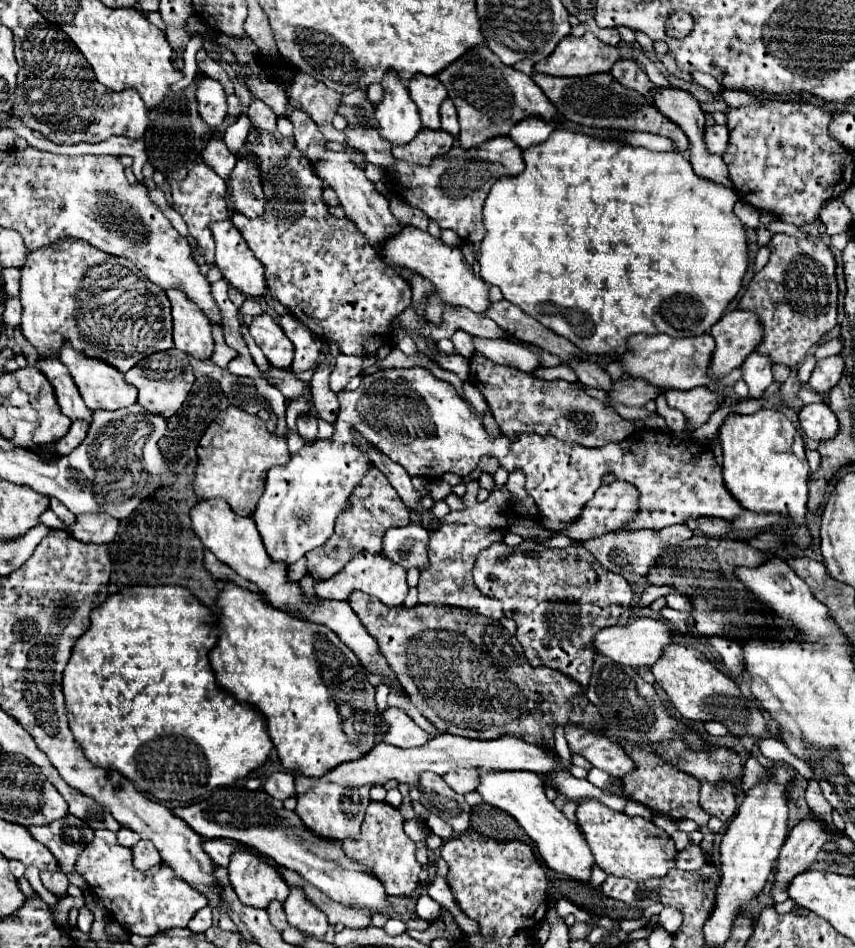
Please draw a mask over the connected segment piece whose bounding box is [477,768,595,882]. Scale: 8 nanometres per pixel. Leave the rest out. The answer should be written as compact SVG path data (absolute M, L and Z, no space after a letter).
M477 768L479 774L479 786L477 792L483 796L483 800L499 810L505 810L511 814L519 826L529 834L529 838L535 842L541 858L549 868L555 872L565 874L567 878L587 882L589 880L589 870L595 864L593 854L589 850L589 844L585 842L583 834L579 828L569 822L559 808L551 800L547 800L543 788L543 778L535 772L525 772L525 770L503 770L503 772L485 772Z

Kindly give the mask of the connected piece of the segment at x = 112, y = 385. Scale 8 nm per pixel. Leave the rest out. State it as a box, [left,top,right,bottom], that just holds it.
[61,340,137,410]

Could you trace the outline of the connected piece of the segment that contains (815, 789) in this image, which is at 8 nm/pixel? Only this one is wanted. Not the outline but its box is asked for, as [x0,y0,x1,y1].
[805,779,836,831]

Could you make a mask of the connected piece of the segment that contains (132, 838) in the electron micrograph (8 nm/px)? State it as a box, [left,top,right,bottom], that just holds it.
[117,828,139,848]

